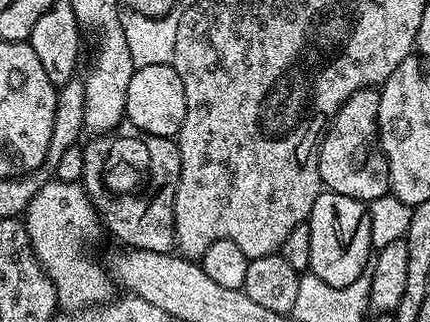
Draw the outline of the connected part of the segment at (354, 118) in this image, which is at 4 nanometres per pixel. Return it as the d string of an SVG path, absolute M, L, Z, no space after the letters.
M376 89L355 92L339 108L317 148L317 171L325 190L370 204L390 193L389 165L377 137L380 93Z

